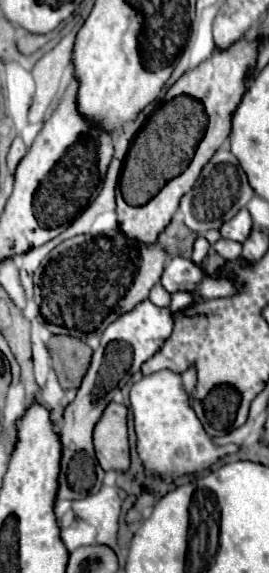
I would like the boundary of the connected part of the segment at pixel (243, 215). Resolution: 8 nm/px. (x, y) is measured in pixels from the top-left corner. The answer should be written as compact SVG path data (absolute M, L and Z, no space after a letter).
M243 207L233 219L225 221L219 231L221 231L221 237L223 237L223 239L233 239L233 241L243 243L243 241L249 237L249 233L251 233L251 225L253 225L253 223L251 223L251 215L249 215L249 211Z

